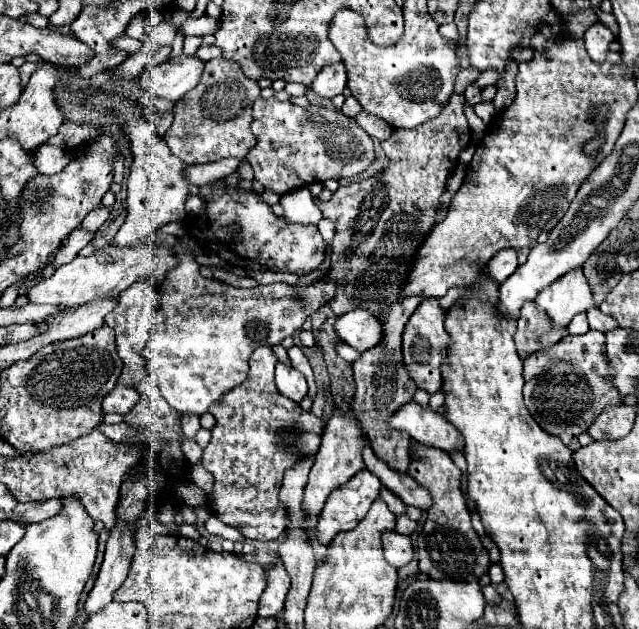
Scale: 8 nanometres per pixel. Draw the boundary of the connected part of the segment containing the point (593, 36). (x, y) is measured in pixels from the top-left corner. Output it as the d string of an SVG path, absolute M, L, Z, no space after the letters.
M595 24L585 32L583 42L585 42L585 48L587 48L591 60L601 64L601 62L605 62L607 54L611 52L611 50L605 50L605 48L613 42L613 32L603 30L603 28L599 28L599 24Z

